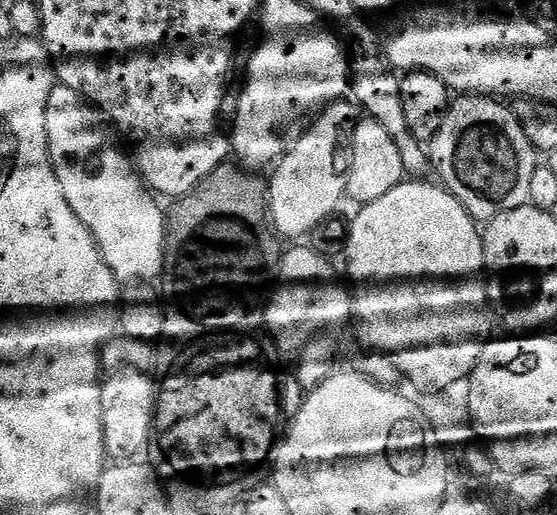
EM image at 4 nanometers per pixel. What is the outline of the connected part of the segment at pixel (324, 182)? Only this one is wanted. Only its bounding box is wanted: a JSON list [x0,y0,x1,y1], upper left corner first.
[268,100,362,238]

